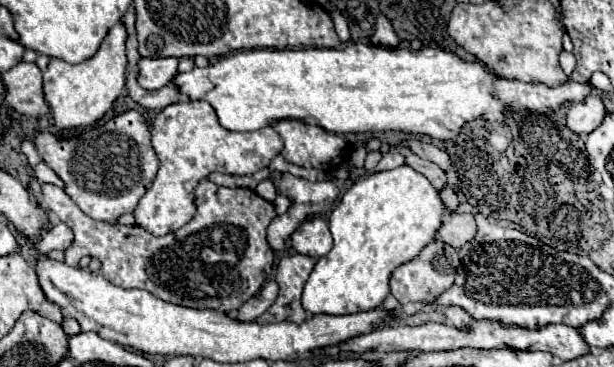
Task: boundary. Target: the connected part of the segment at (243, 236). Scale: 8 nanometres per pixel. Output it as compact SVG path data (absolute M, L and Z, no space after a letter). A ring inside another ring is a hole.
M204 179L196 187L196 217L188 221L184 227L180 227L174 233L168 233L164 237L154 237L152 233L144 231L138 225L126 227L126 225L110 225L96 219L90 219L86 213L80 211L80 207L64 193L64 189L44 183L42 185L44 205L54 211L62 223L66 223L74 231L72 245L64 251L64 263L70 267L78 267L80 257L90 255L102 261L102 277L118 287L124 289L144 289L150 291L154 297L182 305L182 307L194 307L194 309L216 309L222 313L236 311L242 303L246 303L250 297L254 297L264 281L272 273L274 265L274 251L266 239L266 227L276 217L276 209L270 201L262 199L252 189L230 189L220 187L212 183L210 179Z

